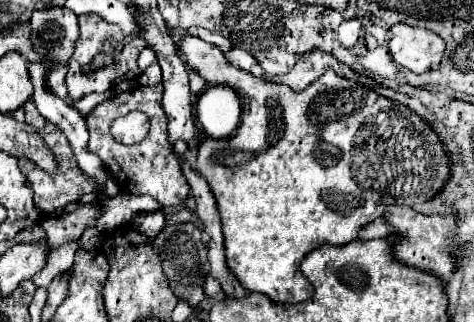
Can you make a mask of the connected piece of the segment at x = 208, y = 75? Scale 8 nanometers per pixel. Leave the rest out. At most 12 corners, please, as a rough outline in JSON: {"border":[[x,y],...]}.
{"border":[[185,35],[239,129],[205,139],[227,265],[307,301],[299,267],[449,151],[417,113],[327,69],[305,91]]}

